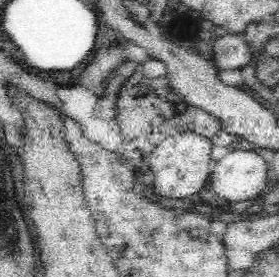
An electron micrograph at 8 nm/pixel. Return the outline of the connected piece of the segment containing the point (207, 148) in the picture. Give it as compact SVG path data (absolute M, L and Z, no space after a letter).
M195 126L186 127L183 133L175 133L161 141L149 159L153 173L153 193L170 199L183 199L201 192L209 182L209 163L212 159L213 142L198 133Z

